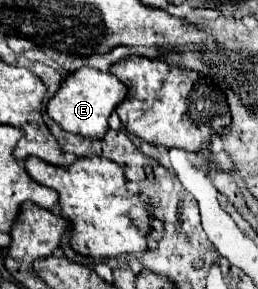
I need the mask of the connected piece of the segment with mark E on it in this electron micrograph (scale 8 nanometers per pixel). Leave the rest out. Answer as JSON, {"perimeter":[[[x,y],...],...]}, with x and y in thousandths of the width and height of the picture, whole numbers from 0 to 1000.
{"perimeter":[[[318,228],[302,249],[279,249],[248,284],[217,332],[186,353],[186,401],[233,429],[256,457],[318,464],[341,478],[395,478],[419,450],[419,408],[442,374],[488,339],[496,304],[434,256],[403,256],[357,228]]]}

